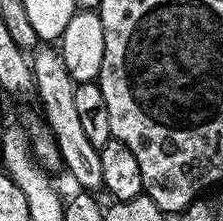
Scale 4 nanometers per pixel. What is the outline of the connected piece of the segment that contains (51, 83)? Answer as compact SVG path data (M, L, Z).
M54 45L39 46L33 52L32 66L36 96L38 95L42 101L42 109L46 113L44 121L54 134L63 168L66 171L70 170L71 177L78 182L77 186L81 190L97 192L96 189L99 190L104 181L103 166L100 165L100 149L92 145L92 141L88 141L84 133L80 116L76 110L76 84L64 65L61 50Z

